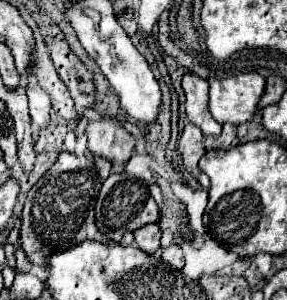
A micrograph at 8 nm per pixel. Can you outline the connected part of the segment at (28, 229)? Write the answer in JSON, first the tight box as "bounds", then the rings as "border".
{"bounds":[19,152,109,266],"border":[[[61,152],[57,162],[41,176],[41,180],[29,190],[25,208],[21,214],[19,244],[27,254],[31,264],[45,266],[45,260],[53,252],[65,252],[73,244],[85,240],[97,240],[101,244],[109,242],[95,226],[95,200],[101,184],[93,174],[93,168],[87,160],[77,158],[75,154]]]}

